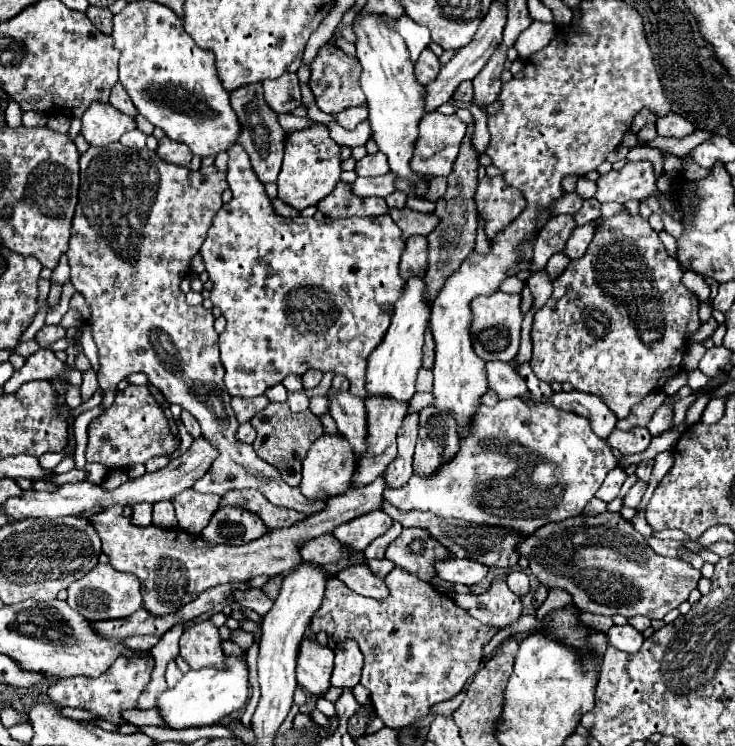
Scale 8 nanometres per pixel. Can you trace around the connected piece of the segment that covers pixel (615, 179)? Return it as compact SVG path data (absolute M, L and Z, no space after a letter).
M650 161L626 163L622 169L612 169L610 173L600 175L596 185L596 199L600 203L626 203L630 199L640 201L656 191L656 179Z

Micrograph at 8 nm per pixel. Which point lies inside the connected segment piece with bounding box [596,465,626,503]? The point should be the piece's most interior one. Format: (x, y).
(614, 479)

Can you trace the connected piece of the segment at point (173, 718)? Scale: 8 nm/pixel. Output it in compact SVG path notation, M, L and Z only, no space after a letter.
M228 655L224 659L224 667L204 667L198 671L188 671L182 681L162 693L158 697L156 707L160 709L160 715L172 729L186 729L186 727L202 727L202 725L214 725L222 717L238 711L244 707L248 699L248 665L238 655Z

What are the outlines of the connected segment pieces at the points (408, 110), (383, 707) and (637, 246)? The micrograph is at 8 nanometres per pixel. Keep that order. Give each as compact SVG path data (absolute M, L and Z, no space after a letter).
M358 13L354 19L354 33L358 39L356 57L362 65L360 87L368 99L372 137L378 143L380 151L388 157L390 171L412 185L412 197L426 199L428 179L410 169L414 143L418 139L418 123L426 113L426 87L420 85L414 75L414 61L410 59L404 39L398 33L390 31L390 27L380 21L380 15L360 17Z
M394 567L384 577L384 583L390 593L384 601L378 601L362 597L350 591L340 579L330 577L330 583L326 585L326 597L320 611L314 615L310 629L314 635L326 631L334 643L354 639L360 645L364 653L360 685L370 691L374 711L384 721L384 725L400 729L416 723L418 719L424 719L432 705L452 699L464 687L464 683L478 671L483 660L482 645L496 633L496 629L474 619L466 609L456 605L452 597L438 593L430 583L420 581L418 577L408 575L398 567Z
M620 213L616 217L604 219L600 231L596 233L596 239L588 247L586 255L580 257L580 259L572 259L568 263L568 267L562 271L562 275L558 279L554 279L554 283L552 283L554 285L552 297L546 301L544 307L540 307L534 313L534 323L532 323L532 333L530 333L530 337L532 337L532 359L530 359L530 367L532 367L534 375L540 381L546 381L546 383L566 383L568 381L568 383L574 385L576 391L598 395L618 415L618 419L624 419L630 413L630 409L634 405L638 405L648 393L664 387L664 383L670 377L674 377L674 375L678 375L682 371L682 359L684 359L684 353L686 353L686 349L690 345L690 335L702 327L702 321L698 317L700 299L682 285L682 275L684 275L682 265L674 257L670 257L666 253L666 249L660 243L656 231L650 227L650 223L646 219L642 219L642 217L630 217L628 213Z

